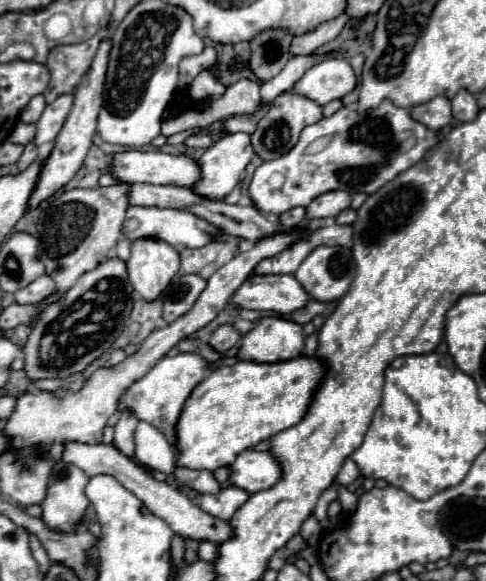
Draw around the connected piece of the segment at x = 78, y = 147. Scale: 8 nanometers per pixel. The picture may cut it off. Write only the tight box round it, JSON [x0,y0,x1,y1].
[29,43,111,209]

